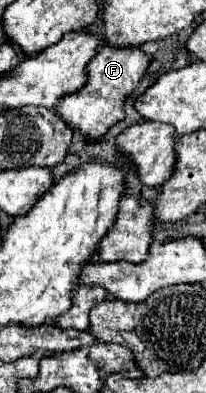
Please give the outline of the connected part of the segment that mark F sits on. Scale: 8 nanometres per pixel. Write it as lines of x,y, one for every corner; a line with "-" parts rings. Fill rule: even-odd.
103,43
95,55
95,59
87,65
87,85
73,95
61,99
55,107
55,113
67,121
71,127
77,127
83,135
91,139
99,139
109,131
111,125
125,119
125,101
139,85
147,67
151,65
151,55
141,51
139,47
113,47

